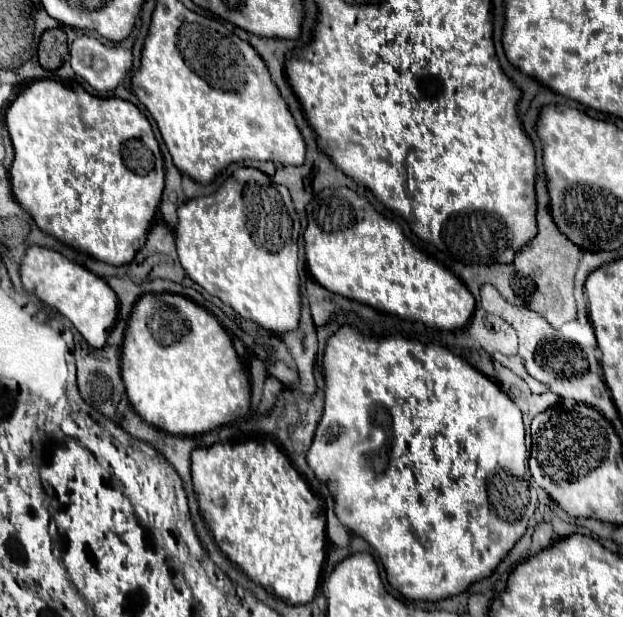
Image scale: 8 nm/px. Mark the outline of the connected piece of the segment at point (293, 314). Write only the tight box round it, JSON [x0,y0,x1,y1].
[175,168,301,334]

